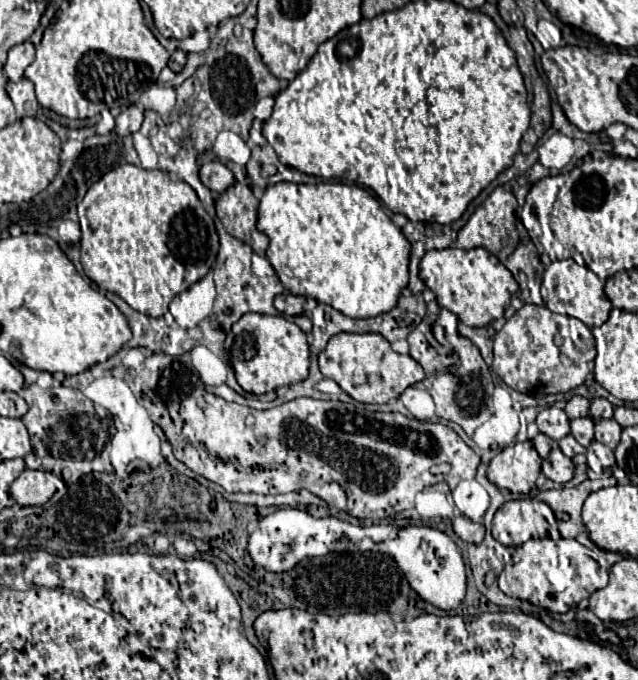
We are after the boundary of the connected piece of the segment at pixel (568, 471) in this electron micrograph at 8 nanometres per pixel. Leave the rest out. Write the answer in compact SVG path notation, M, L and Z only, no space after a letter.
M556 445L556 447L552 449L552 453L548 455L548 459L544 459L544 463L542 463L542 473L544 473L550 481L564 485L564 483L568 483L568 481L572 479L572 475L574 475L572 459L568 459L568 457L560 451L560 447Z

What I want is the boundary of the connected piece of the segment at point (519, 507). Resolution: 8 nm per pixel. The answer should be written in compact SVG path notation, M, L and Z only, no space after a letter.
M522 498L504 503L494 515L492 537L496 541L500 541L502 545L512 546L515 551L516 547L520 547L532 539L550 537L556 543L558 543L558 539L564 539L558 531L557 520L553 511L544 502L535 498Z

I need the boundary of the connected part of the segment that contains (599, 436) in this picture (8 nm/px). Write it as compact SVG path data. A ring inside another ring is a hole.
M614 419L596 421L596 435L594 435L594 439L604 443L604 445L608 445L610 449L616 449L616 445L620 441L620 433L622 433L622 427Z

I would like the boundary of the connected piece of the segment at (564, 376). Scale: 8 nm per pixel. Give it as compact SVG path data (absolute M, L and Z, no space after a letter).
M524 305L496 333L492 371L514 391L546 397L580 387L594 369L595 357L592 331L580 320L552 313L544 305Z

